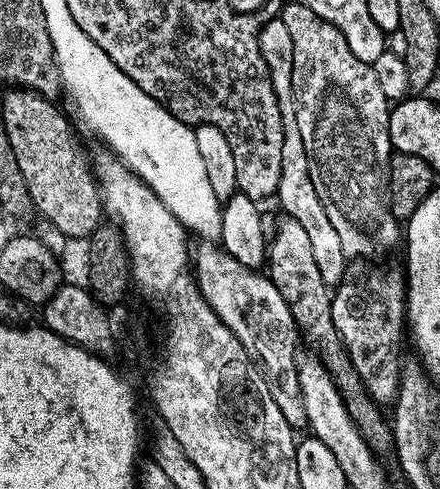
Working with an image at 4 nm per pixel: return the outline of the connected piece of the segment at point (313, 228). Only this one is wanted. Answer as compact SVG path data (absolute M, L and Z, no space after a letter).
M290 70L278 72L274 80L277 105L281 109L283 122L283 140L281 141L281 181L277 192L277 200L284 207L286 214L295 218L306 230L313 249L314 260L317 261L318 272L325 282L338 285L345 278L343 271L349 266L347 254L341 249L341 237L337 237L337 229L333 229L329 217L325 217L325 209L321 205L321 197L317 197L317 189L313 189L313 177L309 173L309 157L305 153L305 141L301 141L301 133L297 129L295 116L295 85L291 82Z

